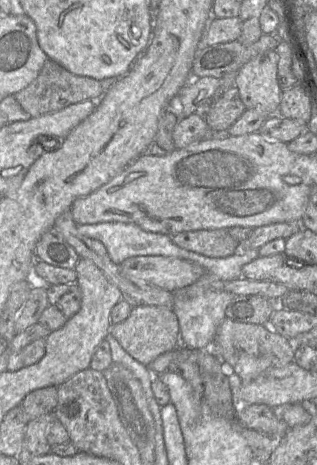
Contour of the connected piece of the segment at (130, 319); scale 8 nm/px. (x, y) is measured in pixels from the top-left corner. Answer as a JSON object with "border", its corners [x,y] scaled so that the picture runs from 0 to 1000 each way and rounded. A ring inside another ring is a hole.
{"border":[[[416,660],[407,680],[388,692],[347,701],[344,716],[413,768],[457,787],[508,761],[568,742],[565,697],[543,662]]]}

